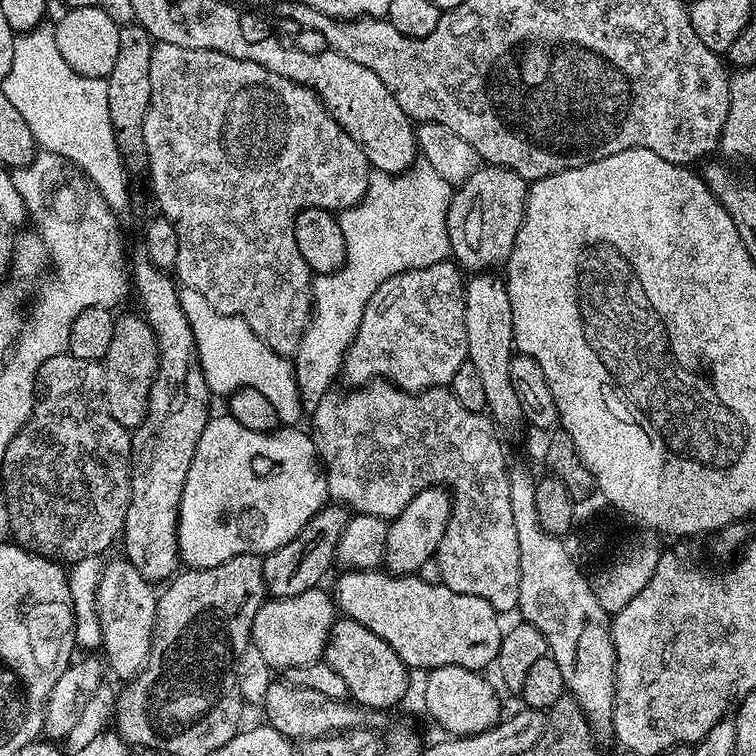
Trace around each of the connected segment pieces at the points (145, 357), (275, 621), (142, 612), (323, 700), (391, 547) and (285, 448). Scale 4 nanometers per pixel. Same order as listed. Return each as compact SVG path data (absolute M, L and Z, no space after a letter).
M143 315L119 317L114 326L114 336L110 338L110 350L106 350L104 365L104 401L110 410L110 418L118 422L123 428L134 430L146 418L148 399L152 383L156 378L156 371L160 369L160 348L156 345L156 335Z
M317 586L306 590L302 594L294 594L290 598L268 598L260 605L258 614L254 614L252 623L252 634L250 643L258 648L259 653L268 663L272 670L287 670L312 664L321 659L324 654L324 647L328 641L328 635L332 629L332 624L338 618L338 609L333 597L323 592L323 587Z
M126 558L119 559L112 560L109 564L107 561L103 565L96 591L96 613L102 630L102 638L100 639L102 652L108 655L107 667L110 669L111 675L113 672L114 675L121 676L121 681L127 682L144 669L144 663L148 660L148 655L152 649L152 634L156 631L158 592L157 589L152 589L155 587L145 580L142 574L138 574L138 570L129 560Z
M272 682L262 703L263 719L274 730L293 742L307 742L334 732L348 732L351 728L365 727L365 709L348 700L335 700L332 696L318 694L318 690L293 686L287 682Z
M427 488L414 494L410 506L406 506L402 514L393 516L388 525L383 567L393 576L419 573L422 564L435 557L451 513L452 497L447 488Z
M221 414L220 417L209 419L206 430L202 430L202 438L198 438L198 450L194 450L194 462L190 462L190 470L186 474L186 486L182 490L182 502L180 503L180 517L178 518L178 546L180 547L181 561L188 568L213 568L222 562L226 562L230 558L234 558L238 554L250 554L251 556L257 554L267 554L278 550L282 546L286 546L286 542L290 542L296 537L298 533L306 526L306 522L313 520L318 513L324 509L325 504L329 503L330 497L328 494L328 480L324 476L324 470L320 462L320 457L316 454L316 444L313 442L311 435L307 431L299 432L301 429L296 426L281 426L274 432L255 432L254 430L246 430L246 426L242 426L238 422L234 422L232 417L227 414Z

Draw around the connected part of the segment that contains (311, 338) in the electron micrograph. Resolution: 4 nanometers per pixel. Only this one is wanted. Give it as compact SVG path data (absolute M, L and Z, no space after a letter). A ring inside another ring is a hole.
M417 162L407 172L399 174L373 171L368 177L368 189L364 197L354 207L339 213L344 239L344 263L335 272L325 272L313 279L312 314L308 317L308 328L294 353L298 394L302 398L305 413L311 414L318 402L322 402L322 398L333 389L332 382L344 367L344 355L348 352L350 342L354 342L354 334L358 334L366 302L374 298L374 290L378 290L386 278L394 278L394 274L434 266L452 256L446 218L453 191L453 185L448 184L446 178L441 178L430 165Z

